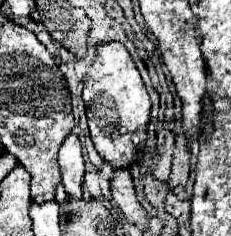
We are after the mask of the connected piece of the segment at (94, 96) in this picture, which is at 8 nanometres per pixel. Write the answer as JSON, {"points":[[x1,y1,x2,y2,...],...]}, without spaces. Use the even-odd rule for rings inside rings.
{"points":[[110,41,96,47,96,61,90,65,84,77,82,99,86,105,90,137,100,157,106,159,114,169,140,163,138,147,144,147,146,143,150,97,128,49,122,43]]}

